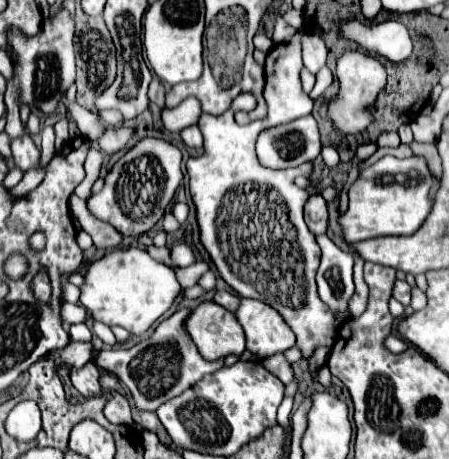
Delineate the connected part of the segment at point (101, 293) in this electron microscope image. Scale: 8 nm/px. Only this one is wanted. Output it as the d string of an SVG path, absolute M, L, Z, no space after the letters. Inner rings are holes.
M127 247L127 249L113 249L113 251L105 253L101 259L91 261L91 265L87 267L87 273L85 273L85 283L81 285L79 303L91 313L93 319L97 319L97 321L101 321L101 323L105 323L109 327L119 325L119 327L127 329L131 335L141 335L159 317L163 317L169 311L169 307L173 305L179 291L181 291L181 287L179 287L171 267L155 261L145 249Z

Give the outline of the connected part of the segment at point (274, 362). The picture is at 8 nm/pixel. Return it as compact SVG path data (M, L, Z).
M275 353L275 355L267 357L267 359L263 359L261 363L263 363L263 367L267 367L271 373L275 373L275 375L281 377L281 379L285 379L285 383L289 383L289 381L293 379L293 369L291 369L291 365L285 361L285 357L283 357L281 353Z

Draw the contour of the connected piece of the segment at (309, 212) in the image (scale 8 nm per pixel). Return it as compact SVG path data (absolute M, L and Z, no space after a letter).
M309 195L305 203L305 223L315 235L327 231L327 203L321 195Z

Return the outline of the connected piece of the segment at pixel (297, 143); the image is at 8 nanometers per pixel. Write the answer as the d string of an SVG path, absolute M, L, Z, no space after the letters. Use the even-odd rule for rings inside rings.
M305 115L283 125L267 127L257 137L255 151L259 163L271 169L287 169L313 161L321 153L317 123L311 115Z

